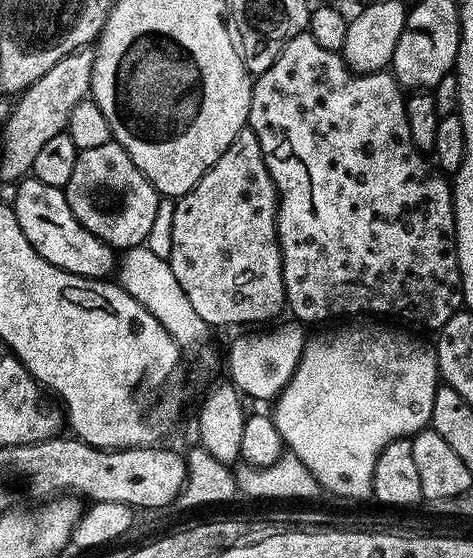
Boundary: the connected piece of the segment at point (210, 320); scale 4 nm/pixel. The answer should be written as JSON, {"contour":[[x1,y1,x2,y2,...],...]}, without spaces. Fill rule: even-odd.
{"contour":[[245,126,238,134,238,138,234,138,234,142,230,142,230,146,222,154,222,158,218,158,218,162,214,162,214,166,210,166,210,170,206,170,206,174,202,174,202,178,197,184,191,188,185,196,179,197,175,201,174,206,174,222,173,222,173,249,170,250,170,256,167,259,168,265,174,270,174,278,178,278,186,298,190,298,194,311,197,312,203,320,210,326,216,324,220,328,224,328,227,324,248,324,244,326,260,326,263,320,275,321,281,311,286,308,284,299,284,279,282,278,282,258,280,257,280,243,276,237,276,205,278,197,276,195,276,187,268,173,268,167,264,161,262,154,262,146,258,146,258,138,252,133,252,129]]}

